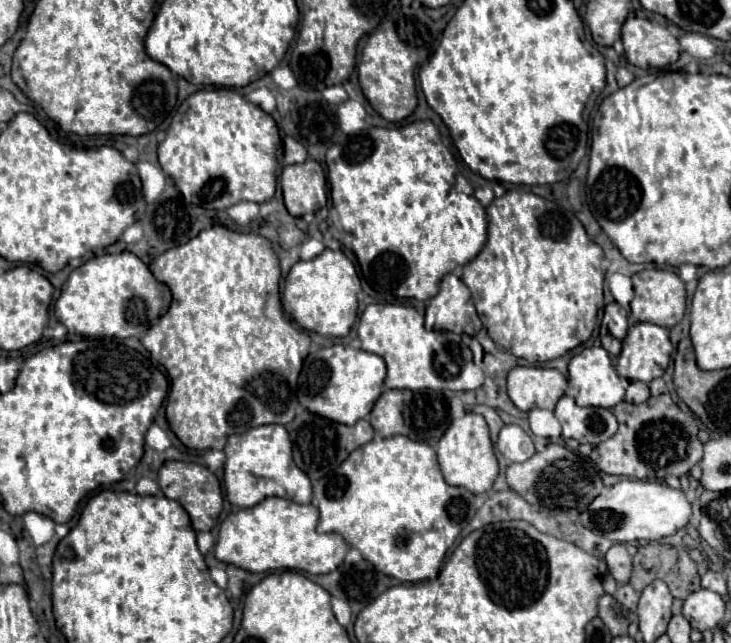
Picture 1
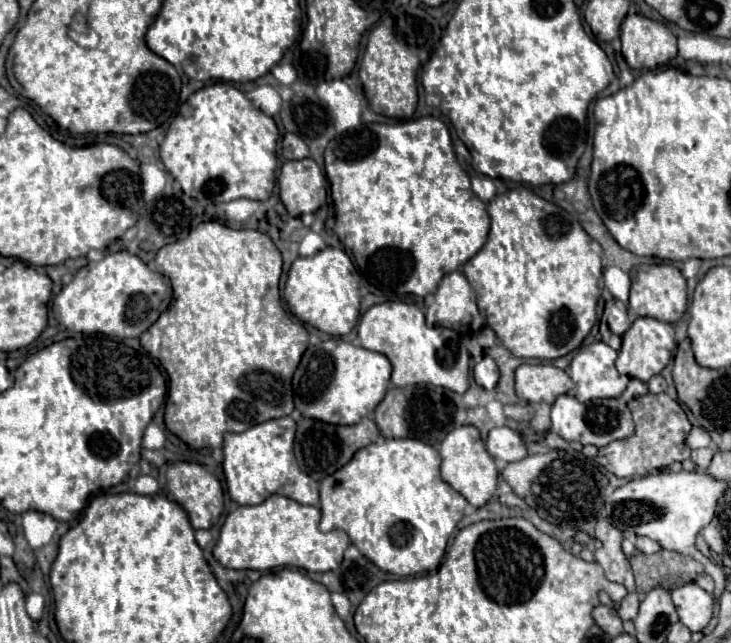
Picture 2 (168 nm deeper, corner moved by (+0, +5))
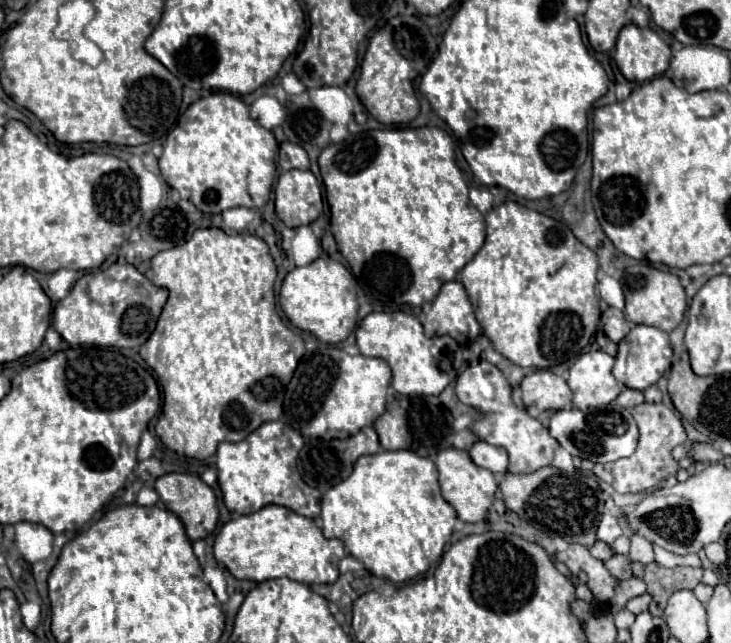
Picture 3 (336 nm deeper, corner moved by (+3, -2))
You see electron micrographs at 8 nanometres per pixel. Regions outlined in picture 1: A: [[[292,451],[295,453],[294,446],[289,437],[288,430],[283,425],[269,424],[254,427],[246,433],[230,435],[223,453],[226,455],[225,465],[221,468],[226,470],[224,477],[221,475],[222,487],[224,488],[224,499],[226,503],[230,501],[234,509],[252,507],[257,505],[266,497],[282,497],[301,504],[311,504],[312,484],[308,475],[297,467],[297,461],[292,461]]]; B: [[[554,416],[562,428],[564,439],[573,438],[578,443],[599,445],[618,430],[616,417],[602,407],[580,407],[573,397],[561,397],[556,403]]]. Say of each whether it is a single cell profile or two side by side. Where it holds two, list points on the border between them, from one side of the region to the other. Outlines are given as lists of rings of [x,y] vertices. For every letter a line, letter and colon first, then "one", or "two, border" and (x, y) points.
A: one
B: one

